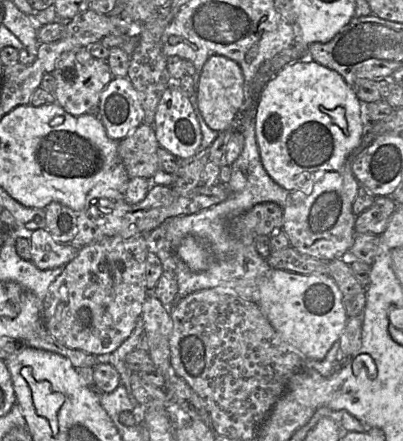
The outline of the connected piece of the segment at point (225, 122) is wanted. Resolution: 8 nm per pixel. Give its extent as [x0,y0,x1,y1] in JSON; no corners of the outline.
[197,56,244,131]

